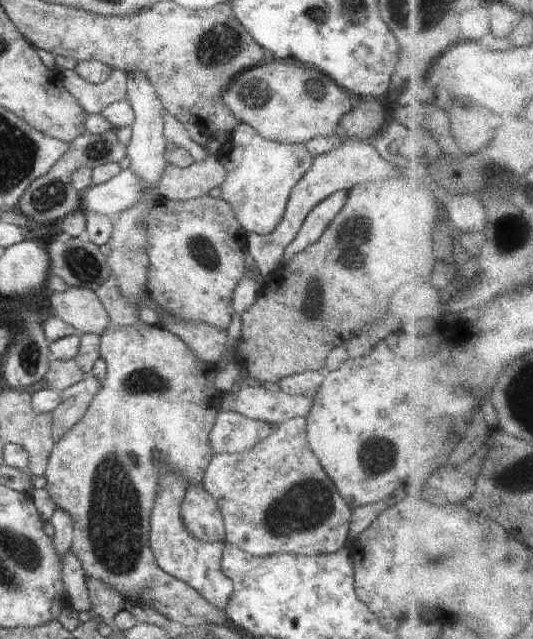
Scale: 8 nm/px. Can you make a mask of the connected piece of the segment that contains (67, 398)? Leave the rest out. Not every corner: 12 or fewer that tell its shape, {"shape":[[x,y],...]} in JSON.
{"shape":[[95,376],[57,391],[56,444],[83,417],[102,385]]}

